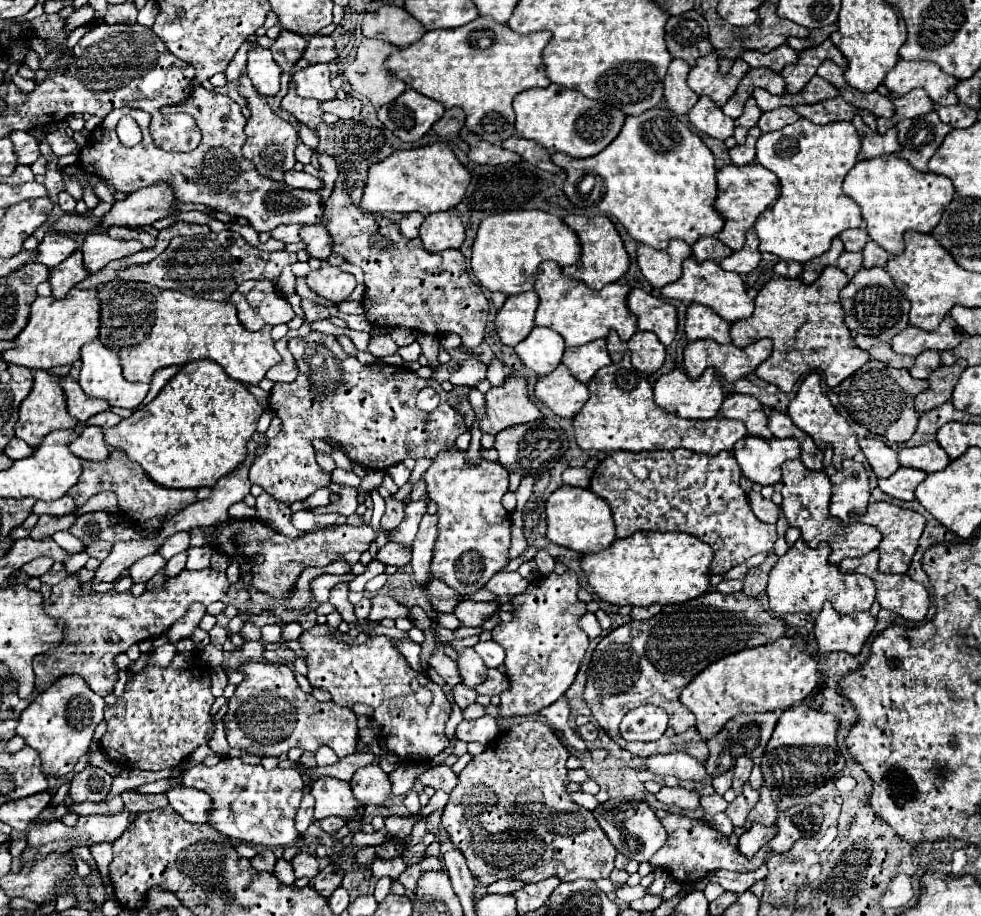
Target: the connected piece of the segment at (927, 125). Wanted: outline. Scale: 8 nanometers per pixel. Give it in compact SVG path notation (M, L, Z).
M934 110L918 118L902 120L896 128L898 128L898 142L902 146L898 156L920 172L928 170L926 166L928 160L942 144L944 136L952 130L952 126L944 124Z

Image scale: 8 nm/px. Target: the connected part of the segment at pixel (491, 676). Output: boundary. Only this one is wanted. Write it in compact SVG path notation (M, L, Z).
M490 668L484 682L476 686L476 692L478 694L488 694L488 696L494 696L494 694L502 694L502 690L506 690L506 676L500 674L498 670Z

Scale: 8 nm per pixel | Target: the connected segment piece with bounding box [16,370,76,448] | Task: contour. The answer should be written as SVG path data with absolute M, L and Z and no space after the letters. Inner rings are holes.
M36 370L32 390L20 404L20 418L16 422L16 436L22 438L24 442L28 442L34 448L52 430L76 426L76 420L66 410L66 396L64 396L64 390L60 388L60 380L62 380L62 376L50 374L50 370Z

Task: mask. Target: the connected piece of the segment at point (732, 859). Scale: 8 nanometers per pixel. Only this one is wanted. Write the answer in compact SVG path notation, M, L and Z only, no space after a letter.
M666 816L662 818L662 824L668 832L668 840L666 844L650 858L650 864L654 868L662 868L666 870L674 880L686 884L686 882L696 882L704 876L708 876L714 870L730 870L730 872L750 872L756 870L760 864L764 864L768 860L768 852L770 848L762 848L758 850L758 854L752 860L742 858L742 854L738 852L738 848L728 844L728 838L724 834L720 834L718 830L706 826L700 820L692 820L686 816Z

